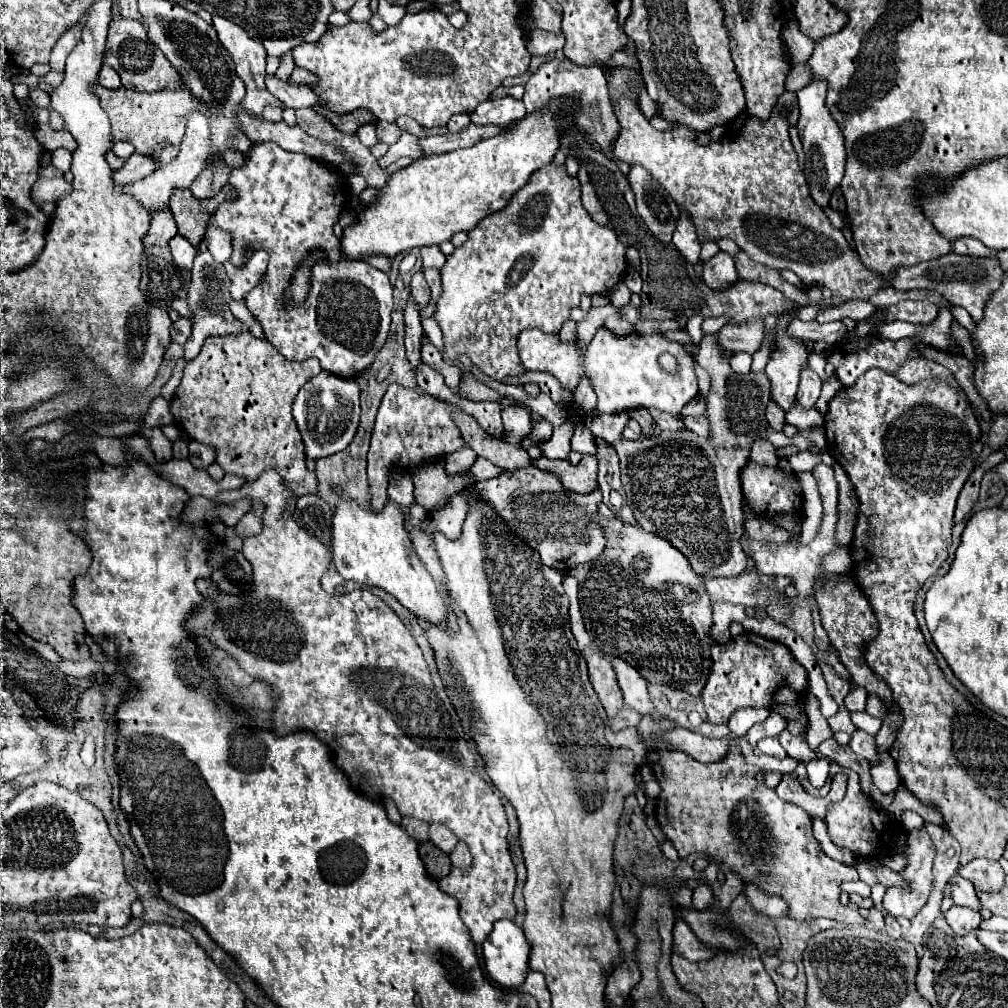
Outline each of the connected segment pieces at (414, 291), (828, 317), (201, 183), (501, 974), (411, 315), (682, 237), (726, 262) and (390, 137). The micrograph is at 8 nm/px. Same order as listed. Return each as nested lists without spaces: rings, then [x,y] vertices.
[[[415,272],[413,278],[411,278],[411,296],[421,304],[421,306],[427,306],[431,302],[429,298],[429,286],[423,278],[423,272]]]
[[[851,300],[851,302],[843,302],[835,308],[827,308],[823,312],[817,314],[817,322],[825,324],[825,322],[835,322],[835,320],[843,320],[843,318],[851,318],[855,322],[859,320],[867,320],[871,314],[875,312],[875,306],[867,300]]]
[[[213,166],[203,168],[203,172],[199,174],[199,178],[195,178],[195,182],[191,184],[191,192],[203,200],[211,196],[211,178],[213,178]]]
[[[497,920],[491,934],[483,942],[485,968],[489,976],[505,986],[519,988],[529,972],[531,946],[513,920]]]
[[[413,298],[407,300],[407,310],[405,310],[405,346],[407,346],[407,358],[413,366],[419,364],[421,358],[421,308]]]
[[[681,210],[679,220],[677,220],[677,228],[673,232],[673,244],[679,248],[679,252],[691,262],[699,262],[699,252],[701,252],[701,242],[697,238],[695,226],[689,218],[689,214],[685,210]]]
[[[719,252],[709,262],[703,264],[703,278],[705,278],[707,286],[711,286],[711,290],[721,292],[721,290],[729,288],[739,276],[737,276],[733,258],[727,252]]]
[[[377,122],[377,142],[395,144],[395,122]]]

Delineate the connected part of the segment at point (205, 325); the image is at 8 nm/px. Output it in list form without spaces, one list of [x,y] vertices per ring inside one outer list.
[[[209,252],[195,256],[193,282],[191,282],[191,288],[189,288],[189,308],[195,314],[195,318],[193,318],[193,334],[185,342],[185,358],[187,360],[193,360],[201,352],[201,346],[203,346],[207,336],[225,336],[225,334],[249,332],[249,328],[243,322],[239,322],[229,310],[229,302],[231,302],[229,284],[231,282],[225,274],[223,264],[215,262]]]

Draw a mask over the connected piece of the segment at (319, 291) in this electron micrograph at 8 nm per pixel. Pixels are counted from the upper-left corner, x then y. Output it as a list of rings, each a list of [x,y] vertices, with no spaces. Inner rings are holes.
[[[259,142],[253,144],[251,150],[245,154],[245,164],[231,170],[227,184],[233,188],[237,198],[219,204],[213,218],[221,230],[231,234],[231,262],[241,268],[247,252],[265,250],[269,254],[269,268],[263,282],[245,294],[245,304],[253,318],[263,326],[265,338],[289,360],[301,362],[315,356],[319,358],[321,368],[331,374],[339,374],[343,378],[359,376],[367,366],[371,366],[375,354],[381,350],[389,334],[393,286],[385,272],[361,260],[355,262],[341,258],[341,242],[333,234],[333,224],[339,220],[343,208],[349,208],[351,204],[351,194],[341,194],[349,192],[347,178],[343,178],[343,174],[335,166],[329,166],[327,162],[321,162],[313,156],[287,152],[275,142]],[[313,250],[321,250],[325,260],[317,262],[311,268],[311,290],[307,298],[303,302],[289,302],[285,292],[293,280],[293,274],[301,260]]]

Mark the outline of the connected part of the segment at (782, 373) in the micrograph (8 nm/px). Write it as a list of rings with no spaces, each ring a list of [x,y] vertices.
[[[779,316],[779,332],[777,332],[777,352],[770,355],[765,372],[771,380],[771,398],[783,408],[789,410],[795,404],[799,374],[807,360],[807,348],[803,340],[789,338],[785,334],[787,324],[793,316]]]

